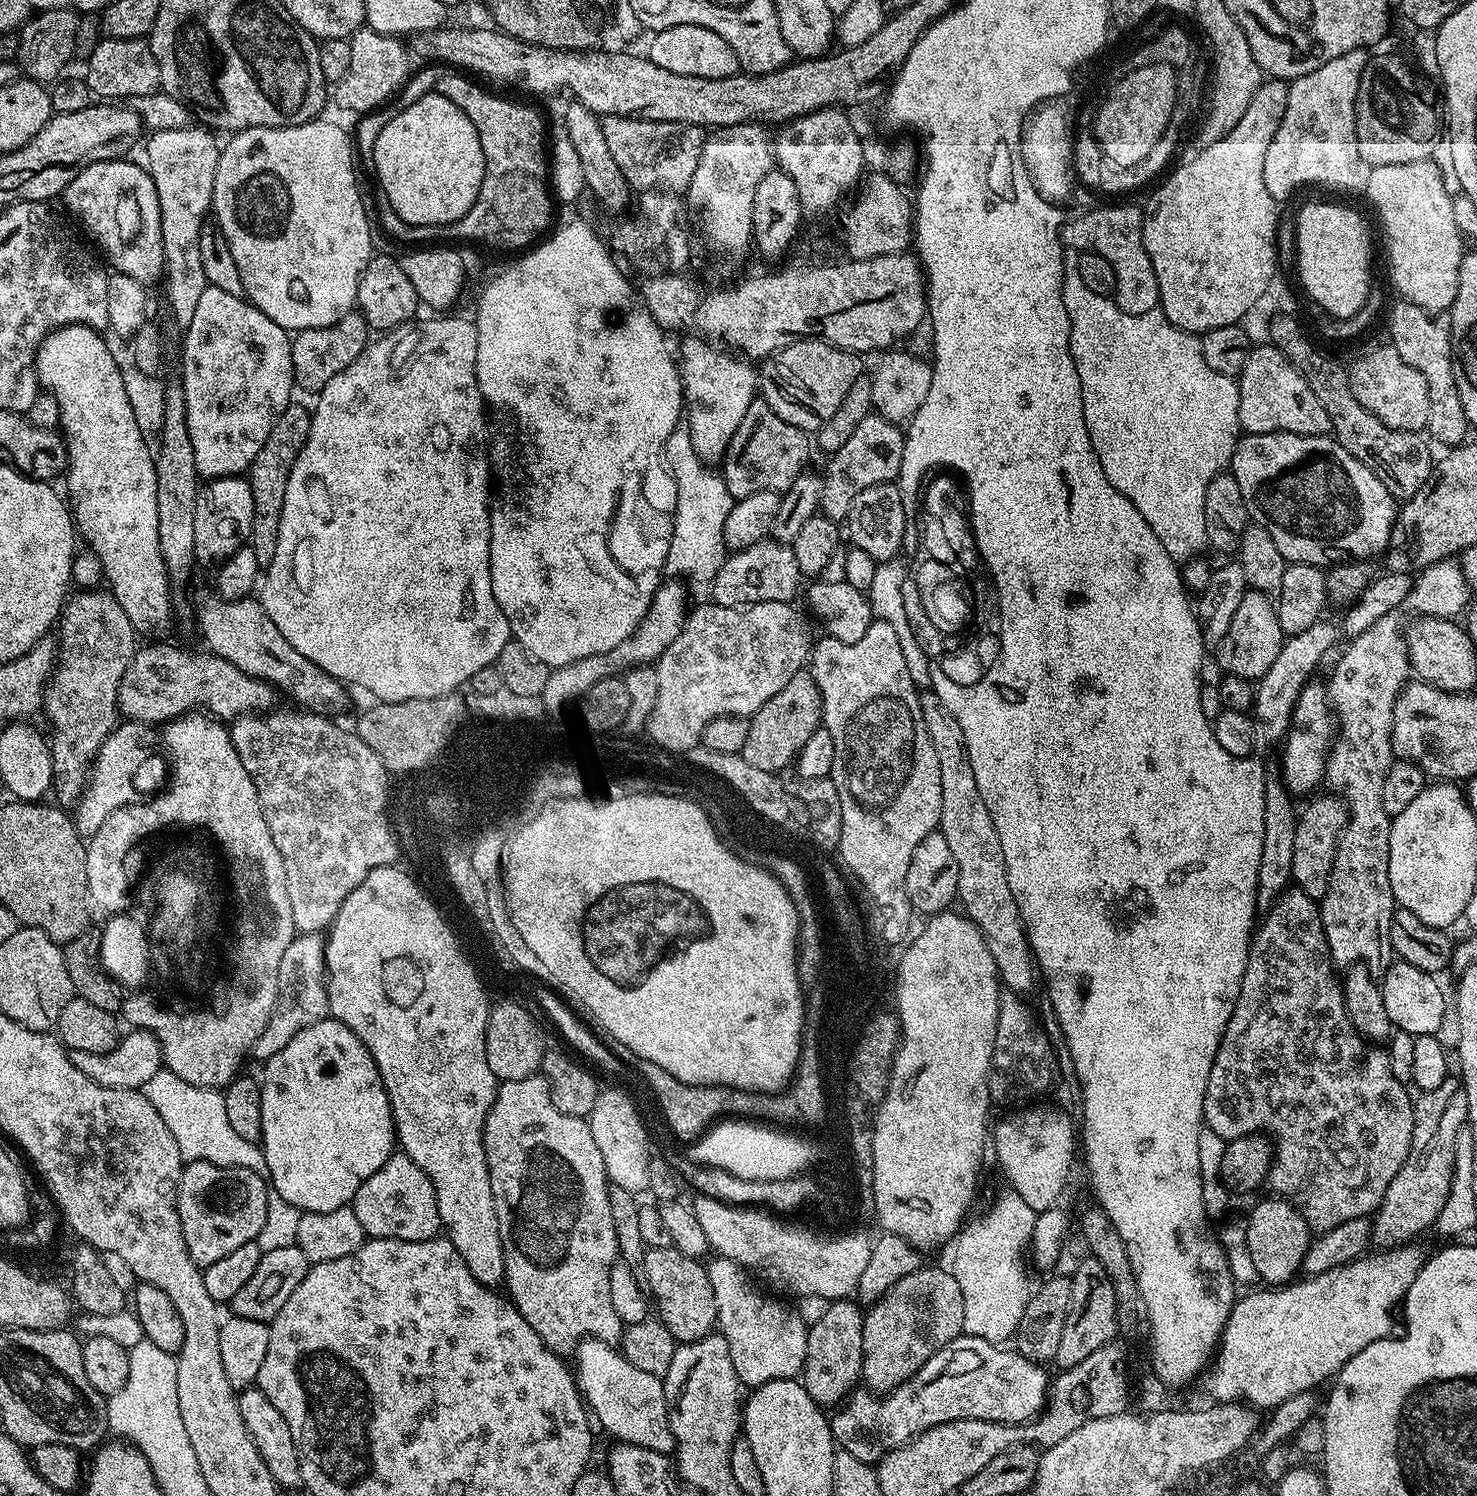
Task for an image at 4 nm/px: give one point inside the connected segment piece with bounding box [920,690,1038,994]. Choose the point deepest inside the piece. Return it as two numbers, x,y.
983,890

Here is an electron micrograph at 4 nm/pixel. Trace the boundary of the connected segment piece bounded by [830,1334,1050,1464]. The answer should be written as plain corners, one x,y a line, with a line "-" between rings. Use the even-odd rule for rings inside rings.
961,1334
948,1343
944,1348
939,1348
930,1359
925,1362
921,1368
910,1377
909,1380
904,1382
902,1386
898,1386
892,1392
885,1392
883,1395
869,1392
867,1390
856,1390
848,1396
846,1402
841,1403
839,1407
835,1409
836,1413
831,1413
830,1423
832,1425
832,1439
836,1441
837,1445
843,1451
854,1454
854,1458
862,1458
862,1462
872,1464
873,1462
879,1461
880,1457
886,1452
891,1452
894,1448
900,1448
903,1444
908,1444
915,1436
920,1436
926,1430
930,1430
938,1426
939,1424
945,1424
946,1422
954,1422
955,1420
992,1420
995,1423
1002,1424
1027,1424
1036,1419
1041,1412
1043,1412
1045,1404
1048,1401
1050,1376
1047,1376
1043,1372
1041,1365
1033,1360
1028,1360
1025,1356
1020,1355
1015,1350
1009,1350
1007,1347
999,1344
991,1344
986,1342
982,1338
977,1336
969,1336
967,1334

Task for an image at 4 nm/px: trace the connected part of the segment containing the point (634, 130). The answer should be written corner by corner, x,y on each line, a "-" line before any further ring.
606,116
602,120
602,134
606,134
606,146
613,156
614,162
618,165
618,170
622,170
622,174
626,178
629,189
636,190
663,190
673,194
680,194
687,189
688,183
694,178
694,170
698,170
698,158
702,158
702,146
706,139
705,129
694,126
693,124
683,124
682,122
662,122
661,120
639,120
636,116

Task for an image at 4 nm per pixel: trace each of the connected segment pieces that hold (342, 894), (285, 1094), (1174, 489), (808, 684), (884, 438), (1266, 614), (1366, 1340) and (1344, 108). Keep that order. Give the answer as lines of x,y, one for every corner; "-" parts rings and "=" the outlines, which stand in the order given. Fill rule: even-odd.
272,710
267,714
237,716
230,724
232,745
238,758
242,758
242,766
246,766
246,774
250,774
250,778
258,790
262,818
266,818
266,826
270,826
270,838
274,838
274,846
278,846
278,854
282,854
282,866
286,866
286,894
290,894
290,914
294,918
297,933
323,933
338,914
342,902
346,902
346,894
350,894
350,890
354,890
354,886
358,886
358,882
362,882
362,878
366,878
366,874
370,874
370,870
383,868
395,861
392,859
396,856
396,850
398,851
398,841
393,836
389,825
389,815
386,811
390,797
389,776
382,758
362,738
357,736
355,731
347,732
346,729
339,728
336,722
329,717
318,716
315,712
307,710
280,711
=
329,1018
314,1022
314,1026
306,1026
306,1030
298,1030
298,1034
290,1038
286,1050
278,1050
278,1054
271,1056
263,1068
260,1139
271,1191
277,1192
301,1213
333,1212
349,1207
358,1186
362,1186
370,1174
378,1171
393,1156
397,1143
392,1107
378,1074
378,1066
370,1058
370,1050
362,1046
354,1030
=
1075,266
1064,269
1064,285
1062,286
1062,302
1066,306
1066,314
1070,318
1070,354
1074,358
1074,366
1078,370
1078,382
1082,386
1082,410
1086,418
1086,430
1090,434
1090,442
1094,446
1094,454
1098,454
1098,462
1106,474
1106,478
1130,502
1134,502
1134,510
1146,518
1146,526
1158,534
1162,546
1166,546
1166,554
1177,562
1191,562
1201,555
1203,549
1209,547
1206,536
1205,501
1206,488
1213,478
1221,475
1231,465
1232,455
1236,449
1236,441
1241,439
1242,429
1238,418
1239,383
1231,376
1218,374
1218,370
1210,370
1206,366
1206,358
1202,358
1200,336
1182,330
1163,318
1148,316
1131,316
1118,310
1115,299
1094,294
1082,282
=
801,670
766,702
750,718
750,738
746,738
743,757
746,762
758,766
759,770
775,774
783,773
783,768
790,769
797,763
797,756
809,742
810,736
821,727
824,718
822,698
818,686
814,682
811,671
=
869,414
862,418
858,430
842,446
842,450
831,453
828,469
822,472
820,486
819,511
837,522
848,515
854,498
866,486
875,484
891,484
899,477
902,466
902,450
904,449
904,432
895,420
887,420
885,416
=
1248,591
1234,613
1234,622
1230,622
1226,638
1222,638
1222,642
1215,649
1221,673
1243,680
1259,681
1273,665
1274,658
1277,658
1278,652
1282,650
1285,639
1282,626
1278,622
1273,597
1264,592
=
1416,1246
1376,1250
1358,1260
1287,1286
1264,1290
1268,1292
1252,1292
1249,1296
1241,1295
1232,1305
1232,1313
1220,1336
1214,1353
1214,1367
1203,1377
1204,1388
1213,1396
1213,1401
1221,1404
1243,1402
1257,1410
1273,1410
1296,1394
1319,1389
1323,1380
1331,1381
1337,1372
1344,1369
1346,1362
1366,1350
1370,1342
1378,1342
1389,1335
1392,1311
1403,1305
1405,1294
1420,1273
1422,1255
1412,1247
=
1363,48
1350,50
1350,54
1342,54
1334,62
1326,62
1326,66
1318,66
1318,70
1288,84
1286,114
1282,114
1278,134
1274,134
1270,150
1266,150
1264,171
1266,190
1277,202
1284,202
1303,184
1367,189
1370,169
1362,154
1358,154
1356,99
1358,82
1362,82
1369,59

